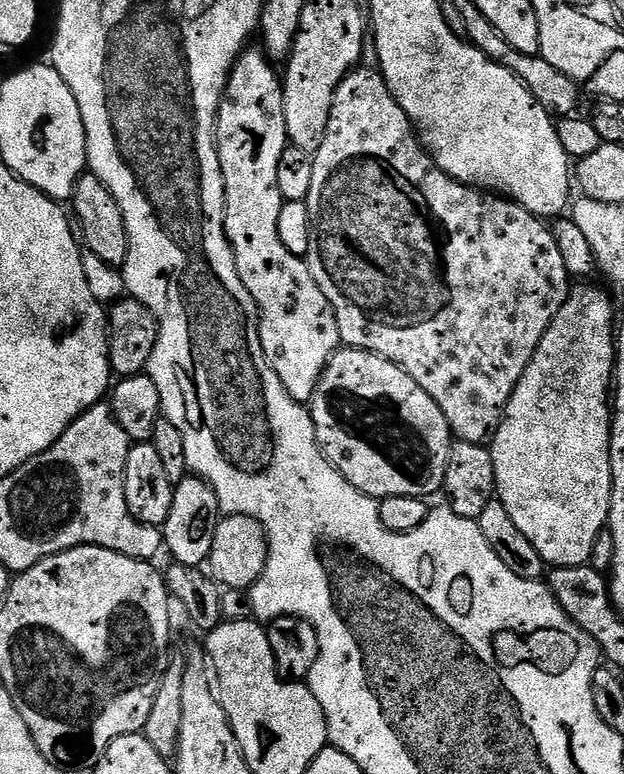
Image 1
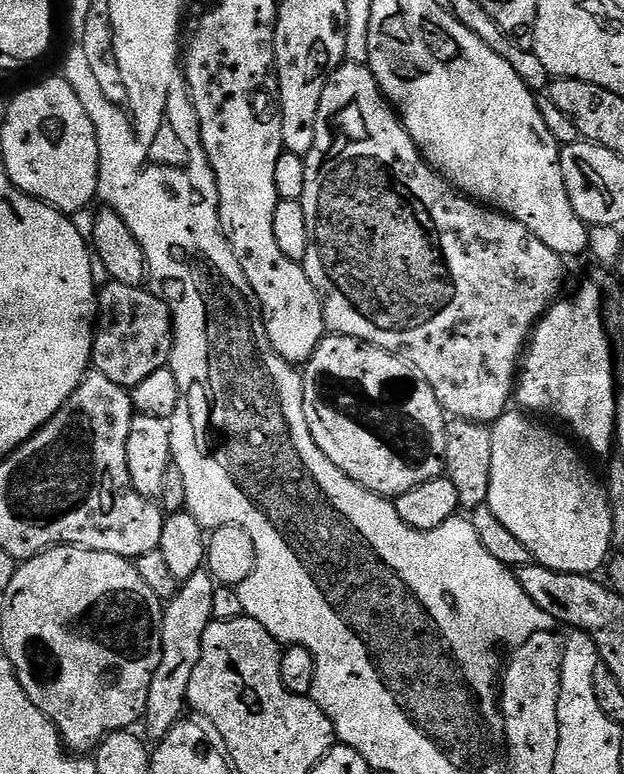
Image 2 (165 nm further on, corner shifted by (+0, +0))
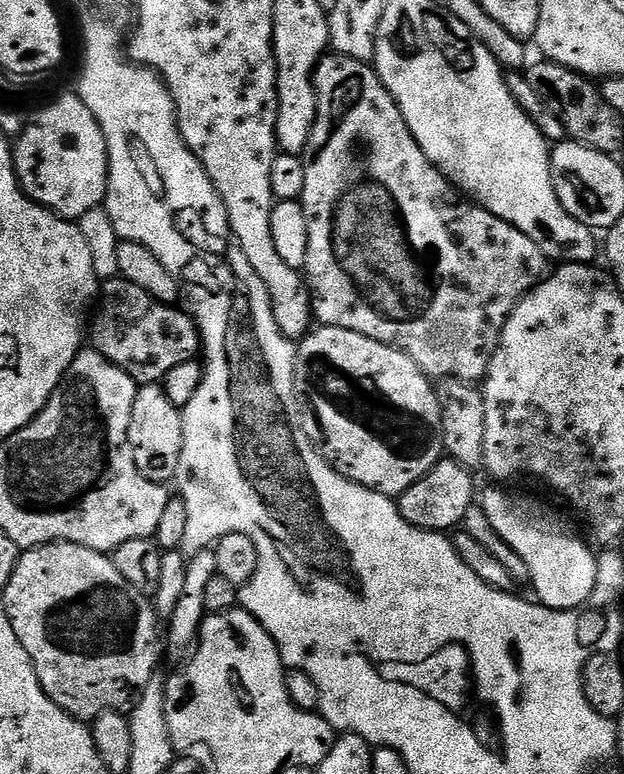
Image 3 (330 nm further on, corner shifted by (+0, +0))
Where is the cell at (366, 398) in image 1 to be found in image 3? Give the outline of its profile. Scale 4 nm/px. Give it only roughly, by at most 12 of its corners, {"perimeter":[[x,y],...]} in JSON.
{"perimeter":[[317,327],[296,349],[310,442],[399,498],[445,455],[433,381]]}

